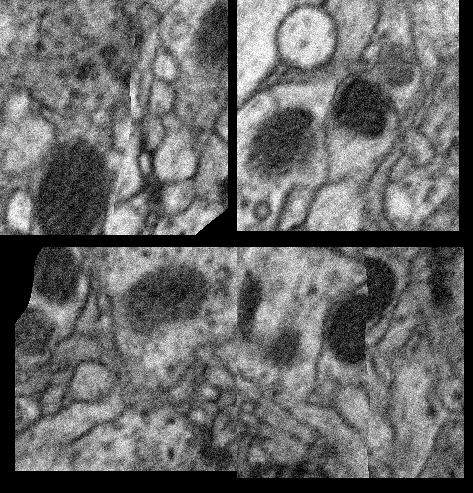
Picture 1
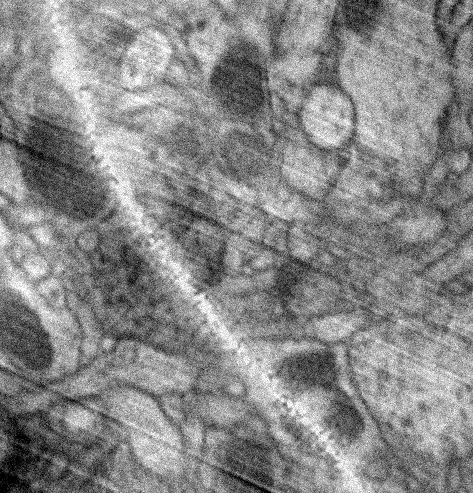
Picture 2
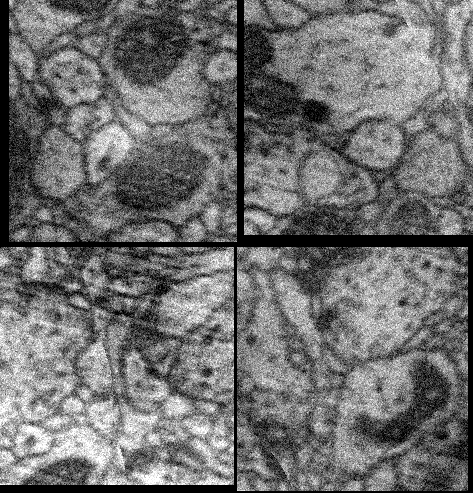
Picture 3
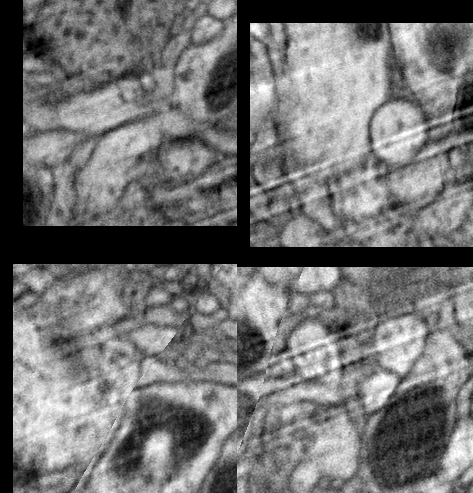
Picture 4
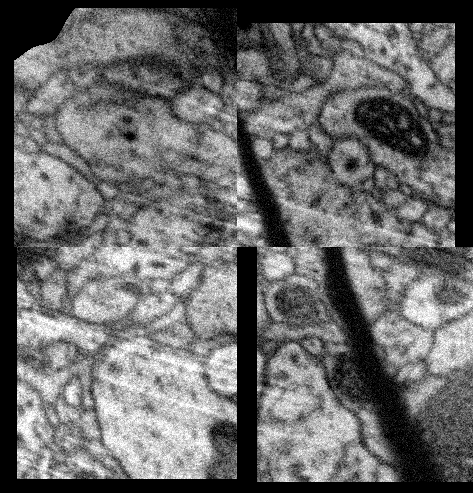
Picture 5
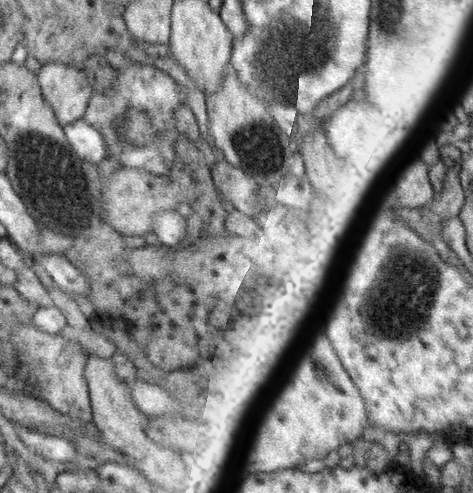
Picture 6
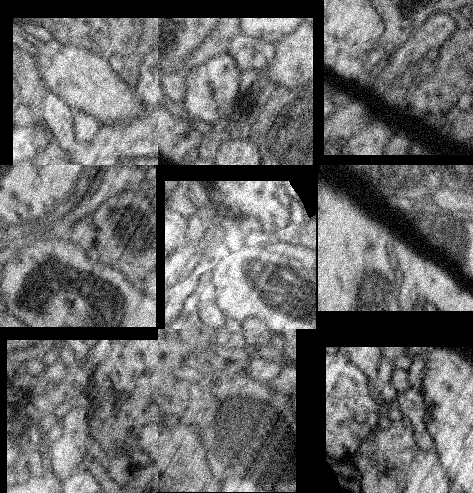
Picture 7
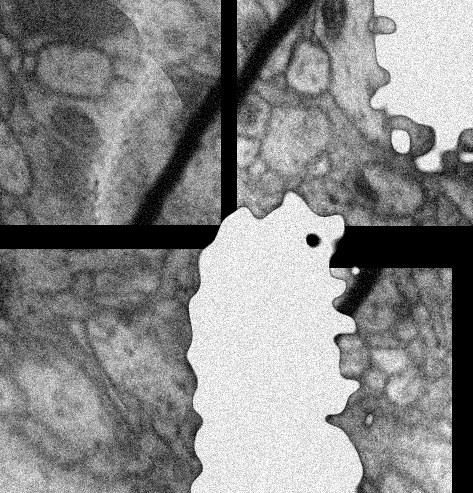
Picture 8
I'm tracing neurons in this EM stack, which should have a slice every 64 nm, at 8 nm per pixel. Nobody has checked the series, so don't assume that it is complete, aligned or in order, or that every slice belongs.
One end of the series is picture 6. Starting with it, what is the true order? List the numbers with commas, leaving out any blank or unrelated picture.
6, 1, 4, 2, 7, 3, 5, 8

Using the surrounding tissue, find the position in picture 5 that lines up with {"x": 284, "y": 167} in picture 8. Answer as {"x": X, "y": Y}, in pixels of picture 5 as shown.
{"x": 218, "y": 268}

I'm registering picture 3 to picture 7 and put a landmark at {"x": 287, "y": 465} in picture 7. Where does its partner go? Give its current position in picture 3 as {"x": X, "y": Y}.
{"x": 120, "y": 197}

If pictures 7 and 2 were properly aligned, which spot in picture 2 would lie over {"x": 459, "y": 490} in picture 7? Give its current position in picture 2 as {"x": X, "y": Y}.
{"x": 447, "y": 38}

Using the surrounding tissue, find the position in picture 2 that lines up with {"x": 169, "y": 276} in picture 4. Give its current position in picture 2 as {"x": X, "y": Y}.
{"x": 317, "y": 265}

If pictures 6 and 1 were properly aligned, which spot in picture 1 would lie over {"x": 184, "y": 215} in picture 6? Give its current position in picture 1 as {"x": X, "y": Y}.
{"x": 0, "y": 112}

